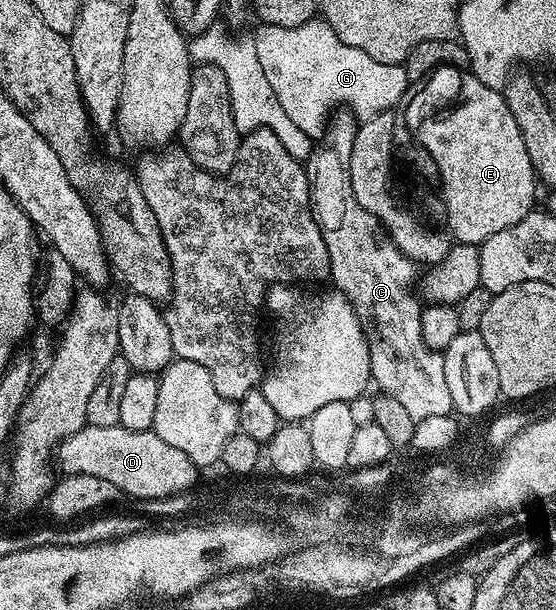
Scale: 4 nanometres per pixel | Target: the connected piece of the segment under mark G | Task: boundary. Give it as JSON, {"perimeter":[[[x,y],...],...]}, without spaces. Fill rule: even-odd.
{"perimeter":[[[314,18],[302,27],[262,25],[258,29],[253,41],[264,78],[291,122],[312,140],[325,135],[334,108],[346,108],[356,119],[369,120],[375,114],[392,111],[410,85],[404,65],[377,62],[358,47],[347,46],[323,20]]]}

